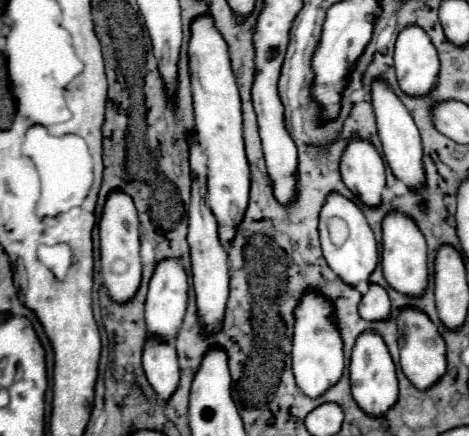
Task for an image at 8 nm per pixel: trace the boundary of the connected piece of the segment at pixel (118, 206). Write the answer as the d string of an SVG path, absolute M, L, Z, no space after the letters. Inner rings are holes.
M113 192L105 202L99 222L101 236L101 274L109 296L117 304L129 302L141 284L141 258L139 258L139 216L133 200L125 192Z

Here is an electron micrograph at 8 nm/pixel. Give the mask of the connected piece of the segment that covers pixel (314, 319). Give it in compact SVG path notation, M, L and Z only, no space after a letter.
M305 292L301 304L297 306L295 312L295 332L293 332L293 374L295 374L295 382L299 386L299 390L309 396L309 398L319 398L321 394L325 394L331 386L335 386L341 380L343 368L345 368L345 358L343 358L343 340L333 324L333 306L329 304L329 300L325 300L325 296L317 296L315 292Z

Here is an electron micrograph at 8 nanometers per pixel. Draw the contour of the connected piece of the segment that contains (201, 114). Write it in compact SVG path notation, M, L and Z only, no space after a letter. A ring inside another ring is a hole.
M199 16L191 24L189 72L193 88L195 132L207 156L207 206L217 218L219 240L233 242L237 226L241 224L249 204L251 180L241 134L241 100L229 62L229 50L225 40L217 36L217 28L213 28L213 20L209 20L209 16Z

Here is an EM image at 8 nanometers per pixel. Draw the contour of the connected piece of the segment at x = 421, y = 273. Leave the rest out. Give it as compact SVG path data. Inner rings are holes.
M391 212L383 220L383 252L381 252L381 268L387 284L411 298L423 296L429 282L429 270L427 270L427 244L421 232L417 232L417 226L409 216L401 216L401 212Z

